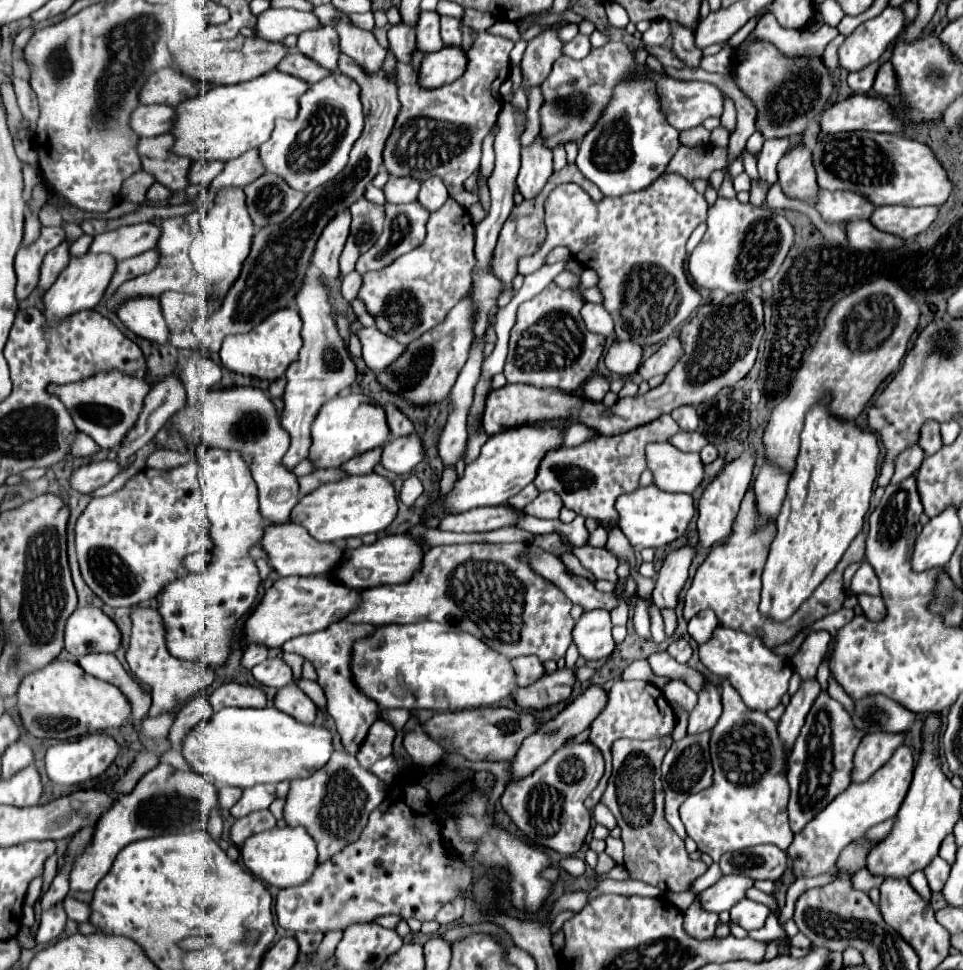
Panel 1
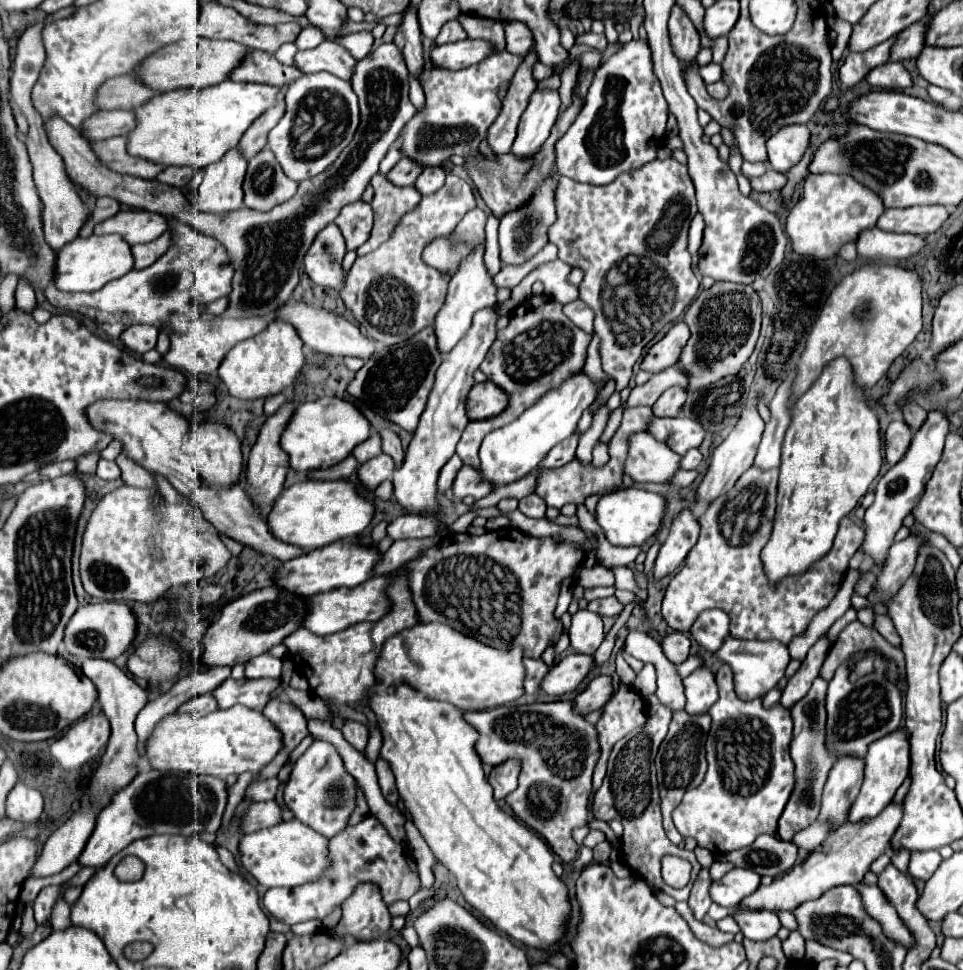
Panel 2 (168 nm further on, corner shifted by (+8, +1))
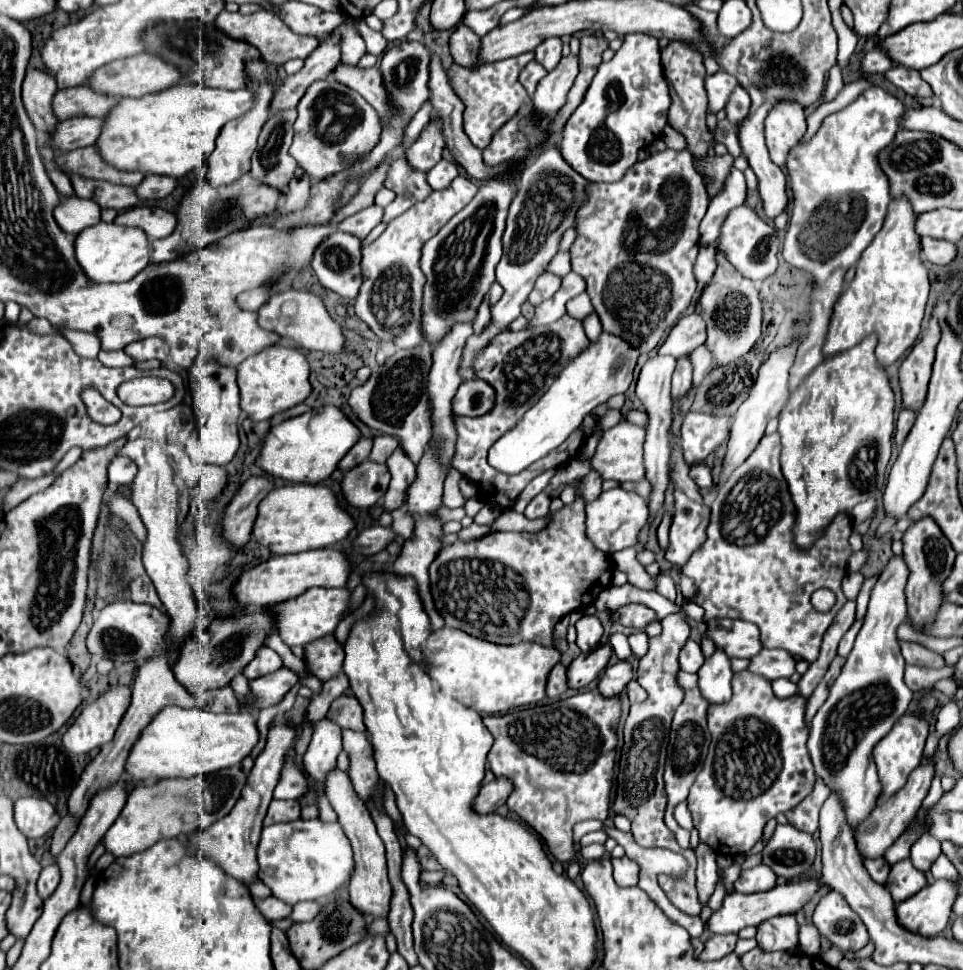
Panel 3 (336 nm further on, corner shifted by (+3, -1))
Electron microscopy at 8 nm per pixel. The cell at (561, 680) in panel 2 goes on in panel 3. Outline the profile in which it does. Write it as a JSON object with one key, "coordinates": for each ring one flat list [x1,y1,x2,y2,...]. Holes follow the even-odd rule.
{"coordinates":[[605,642,597,650,593,650,591,654,577,656,567,670,569,688,583,688,589,682,593,682,599,676,599,672,607,666,611,654,613,654,613,648,609,642]]}

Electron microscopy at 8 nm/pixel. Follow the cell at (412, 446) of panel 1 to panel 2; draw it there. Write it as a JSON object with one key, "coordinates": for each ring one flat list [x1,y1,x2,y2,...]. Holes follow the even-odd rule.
{"coordinates":[[380,454,358,468,358,478,368,490,374,490,380,482,388,480,392,472,394,472,394,460,388,454]]}

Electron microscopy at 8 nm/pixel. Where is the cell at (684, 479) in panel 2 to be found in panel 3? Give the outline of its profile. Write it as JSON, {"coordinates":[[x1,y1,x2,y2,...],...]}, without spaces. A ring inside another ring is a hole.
{"coordinates":[[639,480,639,482,623,482,623,484,619,484,623,490,629,490,629,492,635,492,635,494,639,494,639,496,643,496,643,498,647,498,649,496,649,482,647,480]]}

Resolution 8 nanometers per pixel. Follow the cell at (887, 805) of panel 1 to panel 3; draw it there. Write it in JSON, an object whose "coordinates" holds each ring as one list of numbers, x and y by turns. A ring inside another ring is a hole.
{"coordinates":[[903,714,897,720,897,726,893,726,893,730,875,746,873,758,875,758,877,770,879,770,879,780,883,782,883,796,891,796,897,790,901,790,901,786,905,786,907,776,919,766,927,734,929,734,929,722,925,720,925,716]]}

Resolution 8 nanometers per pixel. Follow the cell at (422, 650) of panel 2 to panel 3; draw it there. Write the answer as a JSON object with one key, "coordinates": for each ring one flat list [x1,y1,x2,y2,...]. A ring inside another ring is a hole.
{"coordinates":[[447,626,435,630,422,650,425,662,421,666,427,668,439,688,479,714,506,714,541,702,547,696,545,682,549,670,561,660,559,650,553,646,545,648,531,642,501,646]]}

